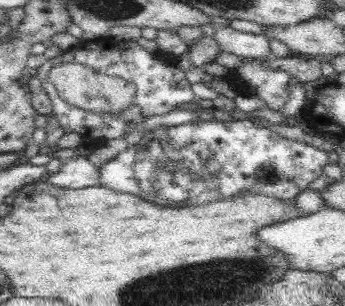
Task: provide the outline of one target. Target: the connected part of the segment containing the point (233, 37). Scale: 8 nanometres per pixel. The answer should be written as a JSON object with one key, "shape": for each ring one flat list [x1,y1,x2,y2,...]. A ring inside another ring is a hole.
{"shape":[[230,25,217,27,214,41,219,50,244,59,267,60,271,56,269,39,265,35,237,31]]}

